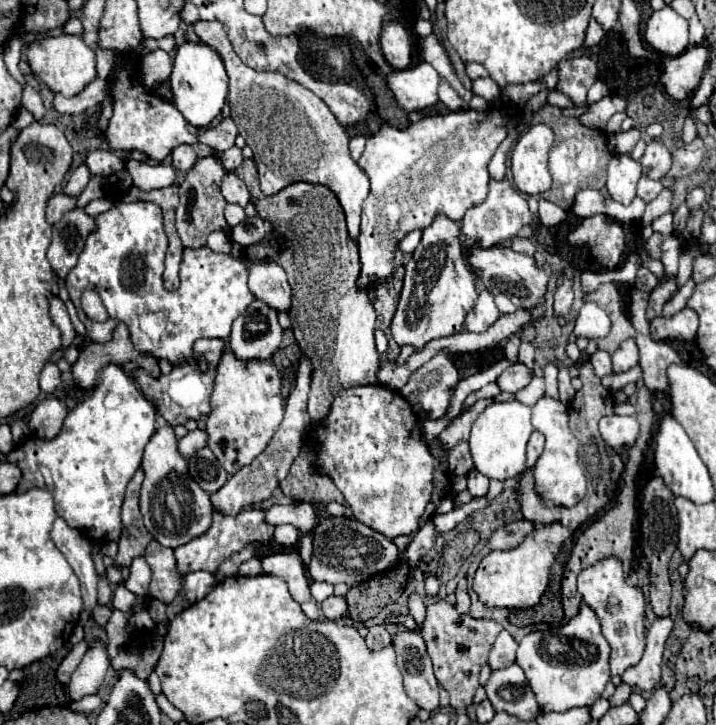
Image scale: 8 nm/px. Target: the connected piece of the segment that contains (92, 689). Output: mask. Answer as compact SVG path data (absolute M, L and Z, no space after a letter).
M94 639L68 683L68 695L72 697L72 701L78 701L86 695L94 695L100 689L108 667L110 659L106 645L100 639Z

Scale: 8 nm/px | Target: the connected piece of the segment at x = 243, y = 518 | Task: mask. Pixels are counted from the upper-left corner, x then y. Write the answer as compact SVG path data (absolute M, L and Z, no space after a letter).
M244 509L242 513L238 513L236 517L226 517L222 513L214 513L214 523L208 529L208 533L204 533L198 539L192 539L190 543L174 549L176 555L176 567L180 571L182 577L186 577L192 571L208 571L208 573L216 573L220 563L226 561L230 555L234 555L236 551L240 551L246 543L252 541L270 541L274 533L274 527L268 525L264 521L264 511L262 509Z

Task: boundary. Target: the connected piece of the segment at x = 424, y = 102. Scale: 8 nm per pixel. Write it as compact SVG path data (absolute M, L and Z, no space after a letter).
M422 61L416 67L408 67L388 75L388 85L404 111L416 111L438 101L440 75L430 63Z

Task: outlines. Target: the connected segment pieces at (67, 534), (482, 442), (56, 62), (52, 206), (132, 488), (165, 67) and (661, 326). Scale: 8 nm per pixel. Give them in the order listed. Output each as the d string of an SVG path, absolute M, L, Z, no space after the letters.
M56 517L50 537L68 559L74 573L78 575L80 585L82 585L84 611L92 613L94 607L98 605L98 575L96 575L94 561L90 555L90 543L86 541L82 531L68 527L62 517Z
M520 401L492 403L480 413L480 417L472 425L472 435L470 435L474 467L480 473L484 473L486 477L504 481L524 471L526 443L528 443L530 433L534 431L530 423L530 415L532 415L532 409Z
M62 33L58 37L42 37L28 45L26 59L34 75L52 91L58 91L64 97L78 95L90 81L96 79L96 55L78 35Z
M64 193L60 195L54 195L50 201L48 201L48 207L46 207L46 219L50 225L58 223L62 219L64 213L72 211L76 207L76 197L68 197Z
M138 469L126 487L126 499L122 505L122 525L124 527L122 527L122 535L118 541L118 555L114 559L114 563L118 567L128 567L134 557L144 555L148 543L152 541L152 535L146 531L146 527L142 523L142 513L140 513L140 505L138 505L142 479L144 479L144 473L142 473L142 469Z
M162 49L144 55L140 61L140 77L144 79L144 87L156 87L158 83L168 81L170 73L172 73L172 59Z
M682 309L678 311L672 319L660 321L658 323L658 333L656 339L684 339L684 341L692 341L696 337L696 329L698 329L698 313L694 309Z

